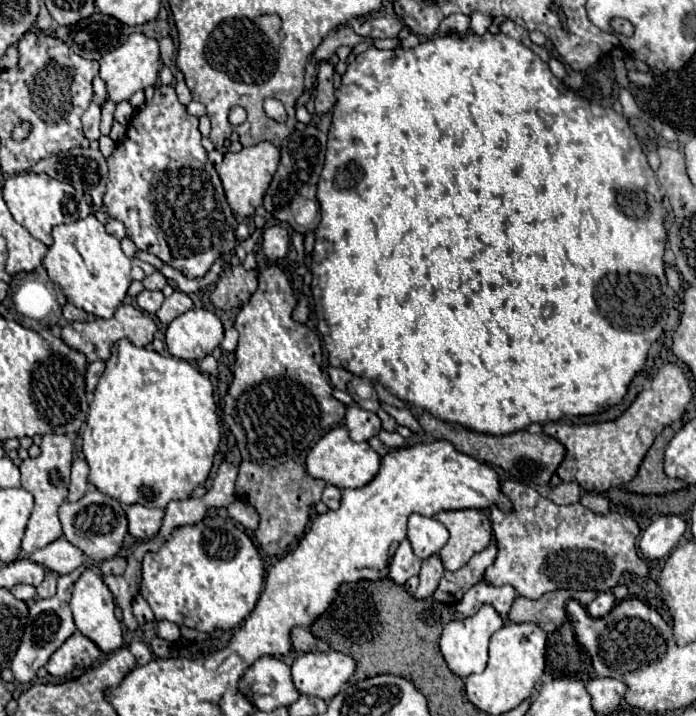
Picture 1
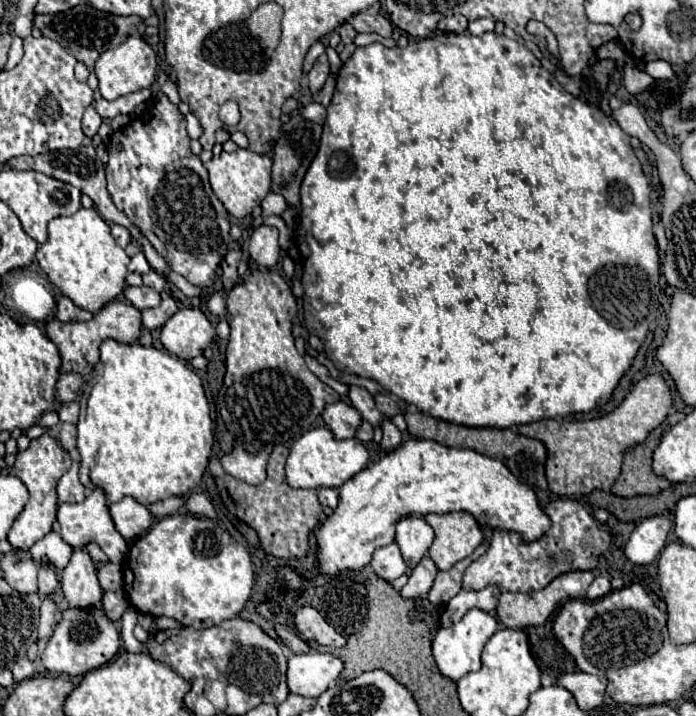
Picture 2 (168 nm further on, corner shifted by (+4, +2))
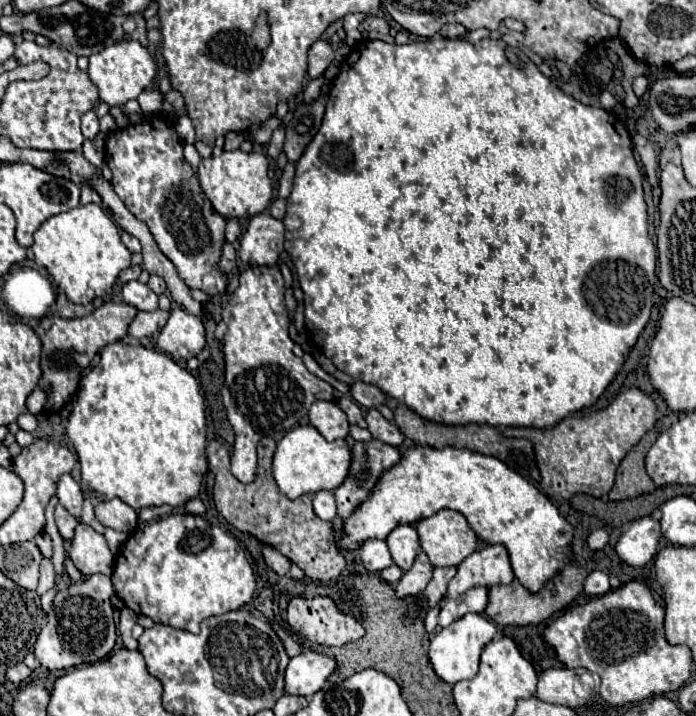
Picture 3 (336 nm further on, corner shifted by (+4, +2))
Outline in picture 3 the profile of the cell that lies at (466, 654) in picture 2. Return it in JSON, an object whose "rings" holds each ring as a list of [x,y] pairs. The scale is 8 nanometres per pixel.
{"rings":[[[466,613],[462,619],[442,629],[438,635],[430,639],[430,663],[436,675],[450,685],[464,679],[472,679],[478,673],[480,653],[486,647],[486,643],[494,639],[494,635],[496,635],[496,625],[482,613]]]}

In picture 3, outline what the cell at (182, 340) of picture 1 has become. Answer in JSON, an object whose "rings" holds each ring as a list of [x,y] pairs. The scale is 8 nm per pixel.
{"rings":[[[176,307],[160,331],[156,345],[176,361],[196,357],[206,347],[204,323],[196,315],[184,311],[182,307]]]}

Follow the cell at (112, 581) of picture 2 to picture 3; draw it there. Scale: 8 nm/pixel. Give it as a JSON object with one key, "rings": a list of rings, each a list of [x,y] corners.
{"rings":[[[90,575],[84,581],[70,583],[66,589],[58,591],[48,615],[46,627],[40,631],[34,645],[34,655],[50,671],[62,671],[86,663],[96,663],[112,651],[112,599],[114,587],[110,575]]]}

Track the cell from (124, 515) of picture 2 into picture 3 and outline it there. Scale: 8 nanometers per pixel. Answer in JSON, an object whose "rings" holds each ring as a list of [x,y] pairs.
{"rings":[[[120,499],[102,501],[96,509],[96,519],[110,529],[122,531],[122,533],[134,533],[138,529],[138,513],[130,505],[126,505]]]}

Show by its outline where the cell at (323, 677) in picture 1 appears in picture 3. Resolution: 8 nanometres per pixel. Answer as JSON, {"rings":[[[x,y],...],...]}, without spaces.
{"rings":[[[304,651],[292,657],[286,667],[286,691],[290,695],[312,697],[324,687],[334,669],[336,661],[332,657],[314,651]]]}

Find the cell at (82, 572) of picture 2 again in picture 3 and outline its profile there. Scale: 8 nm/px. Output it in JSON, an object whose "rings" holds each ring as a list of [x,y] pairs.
{"rings":[[[84,523],[76,527],[76,535],[70,543],[68,557],[82,575],[92,573],[110,575],[114,571],[114,555],[110,553],[106,539]]]}

